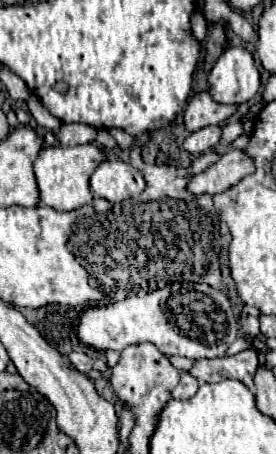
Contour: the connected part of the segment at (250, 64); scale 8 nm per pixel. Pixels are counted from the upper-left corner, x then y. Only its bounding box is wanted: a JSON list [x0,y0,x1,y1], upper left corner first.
[208,48,260,104]

